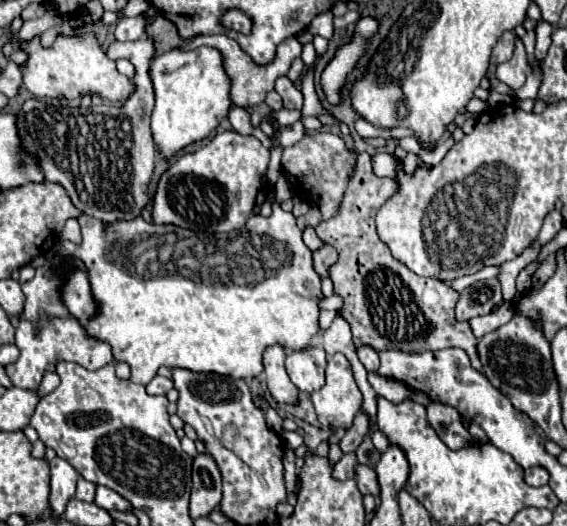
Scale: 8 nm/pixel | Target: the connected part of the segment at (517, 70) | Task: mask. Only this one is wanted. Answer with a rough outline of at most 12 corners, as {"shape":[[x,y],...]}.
{"shape":[[520,39],[510,61],[498,65],[496,77],[518,91],[530,65]]}

